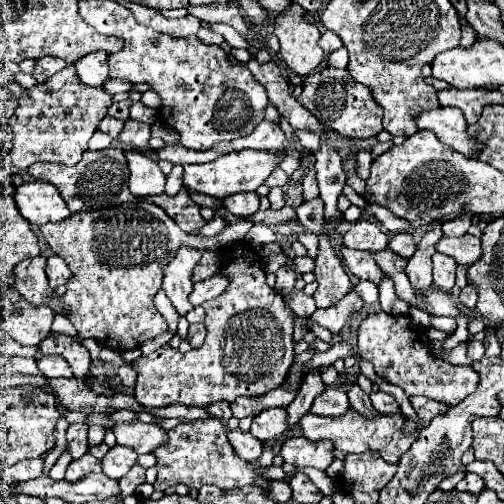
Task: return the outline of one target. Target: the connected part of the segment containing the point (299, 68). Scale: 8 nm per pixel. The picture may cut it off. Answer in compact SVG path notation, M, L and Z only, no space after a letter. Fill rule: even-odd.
M291 4L285 12L277 14L273 22L273 34L279 38L281 58L299 76L307 76L323 62L325 54L317 44L321 32L315 24L307 22L301 6Z

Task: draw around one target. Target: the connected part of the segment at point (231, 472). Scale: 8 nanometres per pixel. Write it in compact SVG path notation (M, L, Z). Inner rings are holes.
M205 418L195 420L187 424L179 424L175 430L167 430L169 442L165 446L159 446L153 450L157 456L157 480L155 490L165 490L175 484L187 484L193 488L201 488L205 484L215 484L221 488L243 488L245 484L267 488L267 478L259 474L259 468L273 464L273 452L271 448L263 450L263 456L257 460L257 464L249 464L241 460L235 450L231 448L227 440L227 428L217 418Z

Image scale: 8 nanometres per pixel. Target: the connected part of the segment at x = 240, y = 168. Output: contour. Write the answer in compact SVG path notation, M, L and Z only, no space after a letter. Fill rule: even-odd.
M241 150L241 152L225 154L207 164L185 164L183 186L193 192L207 194L219 200L227 198L229 194L237 194L237 192L253 192L265 182L265 178L273 172L273 168L281 162L281 158L283 158L281 152L273 154L273 152L261 152L261 150Z

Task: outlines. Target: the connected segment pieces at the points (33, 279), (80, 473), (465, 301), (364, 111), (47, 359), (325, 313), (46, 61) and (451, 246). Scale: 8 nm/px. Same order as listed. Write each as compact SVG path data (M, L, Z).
M43 254L25 258L25 262L17 264L15 270L15 290L31 304L43 304L45 298L53 292L47 284L45 276L45 262L47 258Z
M87 452L83 458L79 458L77 462L71 462L71 464L69 464L69 468L67 468L67 472L65 472L65 480L67 480L67 482L77 482L79 478L83 478L83 476L87 476L87 474L91 474L91 472L101 472L101 460L93 458L93 456Z
M465 286L465 288L461 290L459 302L461 302L467 310L473 310L473 308L475 308L475 302L477 302L477 292L473 290L473 286Z
M327 66L327 68L315 70L313 74L309 74L309 78L303 80L303 92L297 98L297 102L301 106L305 106L315 118L319 118L319 122L325 128L335 130L349 138L371 138L383 130L381 106L377 106L371 90L367 86L355 82L349 76L347 68Z
M41 356L37 360L37 366L45 378L59 378L59 376L73 378L69 364L61 356Z
M351 290L345 298L341 298L337 304L329 306L329 308L317 308L309 320L331 330L333 334L339 334L343 330L343 326L347 324L347 318L353 314L353 312L359 312L363 308L363 302L361 298L357 296L355 290Z
M53 56L41 58L41 60L37 60L37 66L33 70L33 78L37 78L37 82L45 82L47 78L51 78L53 74L57 74L65 66L67 66L67 62L61 60L61 58L53 58Z
M469 234L461 236L461 238L441 238L437 242L435 250L455 258L463 266L473 266L481 258L481 254L483 254L479 238L469 236Z

